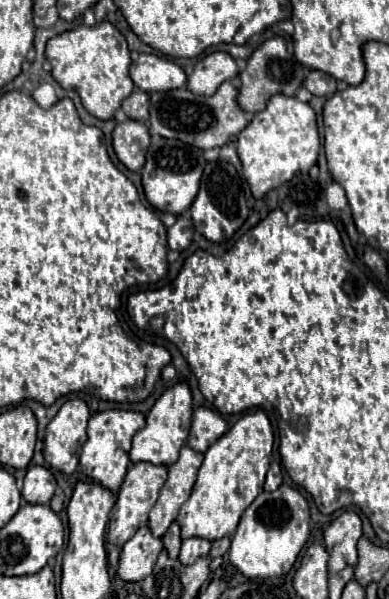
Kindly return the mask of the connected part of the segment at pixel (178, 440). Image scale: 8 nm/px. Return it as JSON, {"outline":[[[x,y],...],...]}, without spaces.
{"outline":[[[177,383],[175,387],[167,389],[157,403],[151,407],[147,415],[147,425],[135,433],[129,459],[133,463],[153,463],[153,465],[173,465],[179,457],[181,447],[187,443],[189,427],[191,427],[191,415],[193,415],[193,403],[191,403],[191,391],[185,383]]]}

